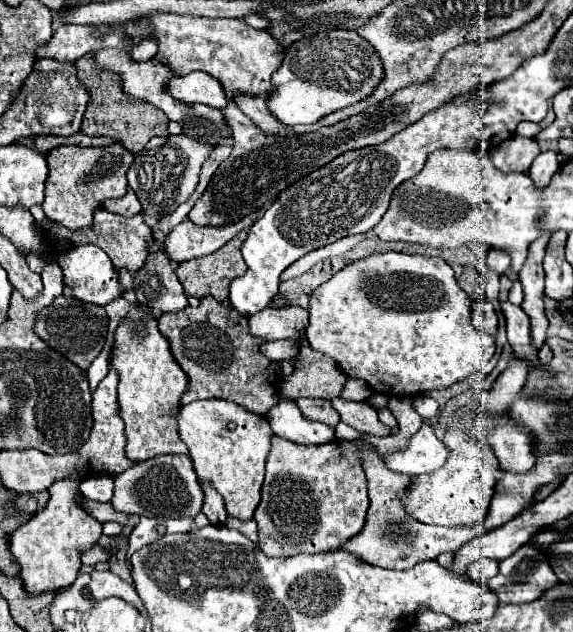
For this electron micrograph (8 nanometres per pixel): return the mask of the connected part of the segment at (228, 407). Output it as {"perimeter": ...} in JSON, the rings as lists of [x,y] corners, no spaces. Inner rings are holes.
{"perimeter":[[[204,399],[204,401],[192,401],[184,405],[178,413],[178,433],[180,439],[188,445],[190,457],[194,461],[194,469],[200,481],[208,479],[214,483],[216,491],[224,497],[226,511],[228,515],[248,521],[252,519],[258,503],[260,503],[260,487],[264,481],[264,463],[266,455],[270,451],[270,423],[264,415],[254,415],[248,413],[246,409],[238,407],[236,403],[230,401],[218,401],[218,399]],[[228,423],[234,423],[234,429],[228,429]]]}

